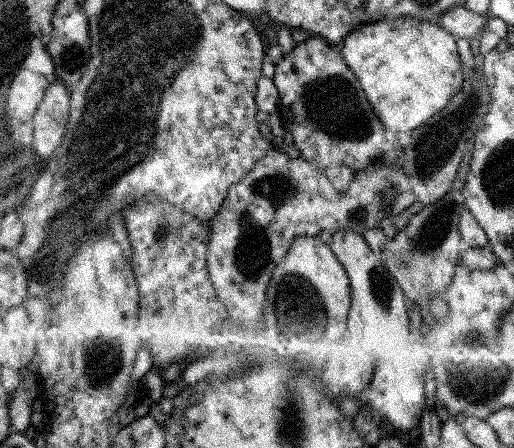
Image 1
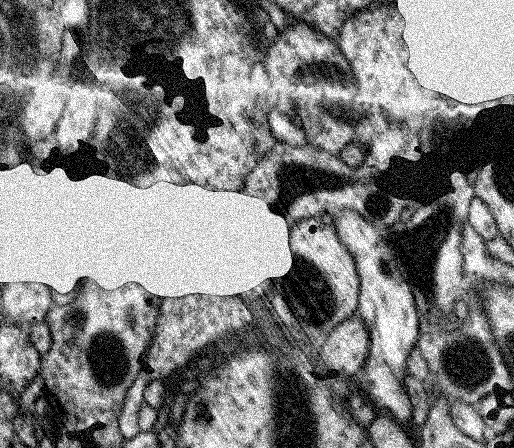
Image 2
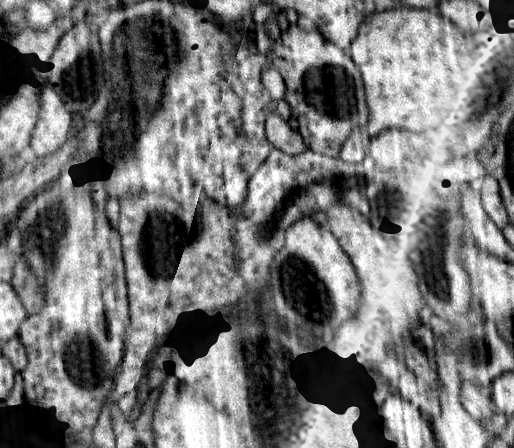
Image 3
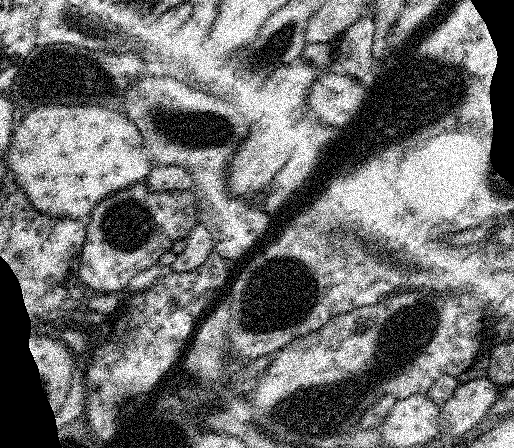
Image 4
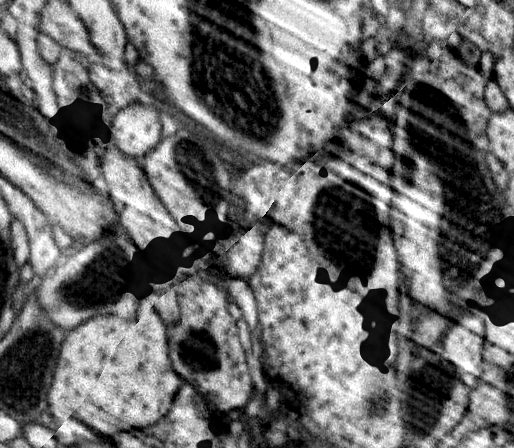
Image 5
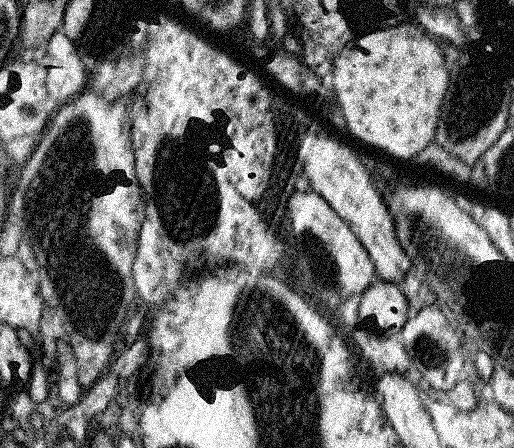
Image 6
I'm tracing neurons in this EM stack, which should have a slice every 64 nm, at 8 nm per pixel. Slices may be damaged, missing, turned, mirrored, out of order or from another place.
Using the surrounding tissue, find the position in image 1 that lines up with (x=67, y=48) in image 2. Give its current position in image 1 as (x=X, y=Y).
(x=55, y=37)

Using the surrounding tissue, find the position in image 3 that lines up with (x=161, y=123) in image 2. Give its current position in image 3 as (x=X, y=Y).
(x=153, y=158)

